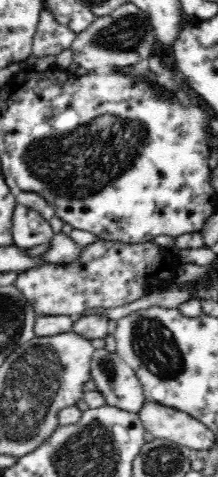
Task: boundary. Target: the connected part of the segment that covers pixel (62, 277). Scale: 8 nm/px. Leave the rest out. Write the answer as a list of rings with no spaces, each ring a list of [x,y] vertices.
[[[100,239],[96,244],[86,245],[77,259],[63,265],[54,263],[40,263],[35,267],[25,270],[16,278],[16,289],[28,300],[35,309],[37,315],[46,316],[74,316],[81,315],[85,310],[94,308],[111,309],[130,304],[150,294],[150,288],[155,288],[152,280],[152,272],[148,268],[156,266],[156,260],[162,260],[162,247],[154,242],[140,244],[125,244],[124,242],[111,242]]]

